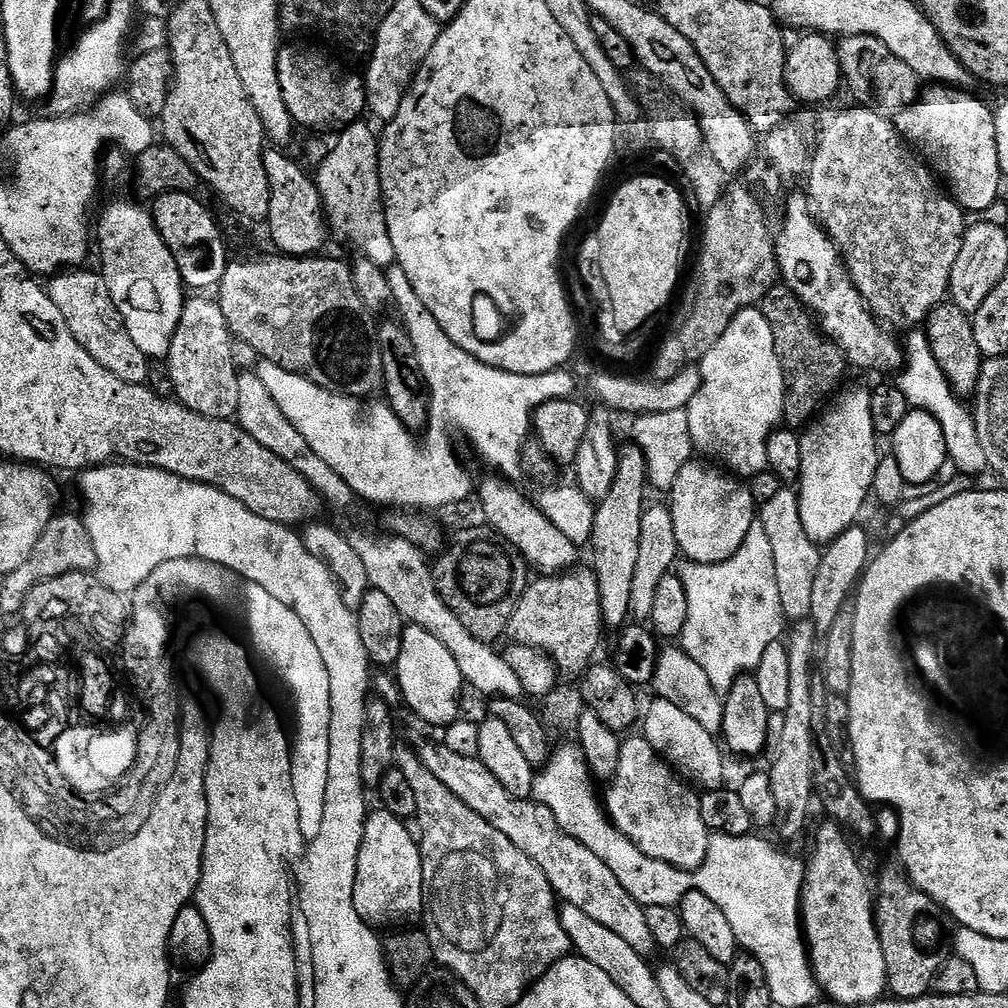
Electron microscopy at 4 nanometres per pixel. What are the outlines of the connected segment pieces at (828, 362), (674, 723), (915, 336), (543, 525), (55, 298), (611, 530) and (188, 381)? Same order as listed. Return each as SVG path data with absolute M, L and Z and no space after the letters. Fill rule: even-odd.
M775 286L765 294L762 311L774 334L774 350L784 375L783 423L793 430L805 427L841 387L846 369L845 355L820 330L812 312L788 287Z
M660 697L653 701L647 712L645 709L642 718L644 739L650 742L650 746L653 746L685 781L692 783L697 789L704 792L721 789L725 785L726 770L722 756L724 752L715 735L703 729L690 714L683 713L674 703L666 702Z
M912 330L907 333L907 336L907 340L904 340L905 364L900 370L898 376L900 378L896 381L896 386L903 392L906 403L911 409L922 410L929 413L939 422L945 436L947 457L951 467L954 466L956 468L954 470L959 475L978 478L978 476L982 475L984 472L987 473L989 471L989 466L986 462L986 452L978 439L976 419L969 409L967 411L961 405L963 404L961 399L952 391L948 379L944 373L942 373L942 368L939 366L938 360L934 356L932 343L929 342L927 333L922 330Z
M489 475L489 480L479 481L478 496L480 492L480 508L484 511L487 527L497 532L508 547L516 549L524 557L529 569L540 574L559 574L568 571L577 563L576 552L578 545L570 542L546 514L542 514L535 503L532 504L509 481L499 475Z
M64 270L53 275L46 284L49 298L54 306L58 306L58 310L62 310L62 318L66 318L70 334L78 338L82 350L86 350L86 354L90 354L98 366L110 370L110 374L114 374L114 378L122 378L122 382L147 384L150 359L142 350L138 350L127 333L101 273L86 271Z
M634 444L621 449L618 459L618 468L616 480L612 486L612 490L604 499L606 506L606 520L598 518L595 526L592 528L592 538L590 541L590 549L592 548L592 569L598 578L598 590L600 596L600 605L603 610L603 620L605 627L612 630L622 628L630 616L632 582L634 580L634 571L637 563L638 548L640 544L640 530L646 502L644 502L644 494L648 491L648 467L645 466L645 458L640 448Z
M196 294L185 299L181 320L174 330L173 340L166 357L168 373L172 379L175 399L185 404L194 414L215 420L232 420L238 410L238 378L236 356L232 353L234 337L226 326L217 301L207 300L207 295Z

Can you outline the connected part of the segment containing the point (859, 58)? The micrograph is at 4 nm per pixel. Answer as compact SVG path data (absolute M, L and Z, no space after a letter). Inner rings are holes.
M846 36L843 37L835 45L837 60L840 63L840 75L842 84L845 89L847 87L852 91L852 96L857 105L866 108L875 108L881 114L897 114L904 108L915 103L917 97L922 92L922 80L916 76L914 70L911 69L902 59L895 57L890 52L889 47L884 42L880 42L876 37L870 36Z

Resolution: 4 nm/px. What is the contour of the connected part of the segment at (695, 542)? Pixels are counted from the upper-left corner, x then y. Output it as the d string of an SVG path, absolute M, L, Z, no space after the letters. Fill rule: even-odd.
M696 460L688 461L686 466L678 472L669 491L668 507L674 522L679 553L691 563L714 565L729 560L741 548L746 540L750 526L756 523L757 505L751 490L744 486L741 479L729 474L727 471L716 469L711 465Z

